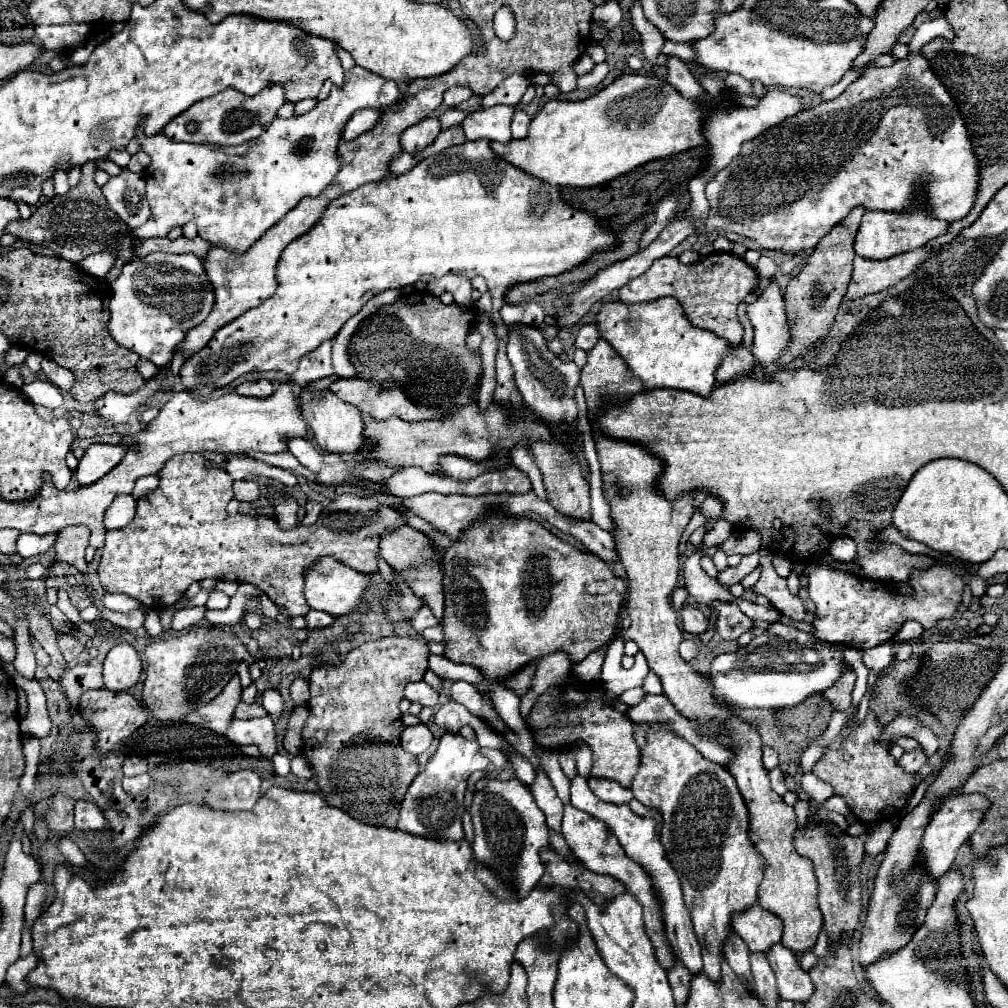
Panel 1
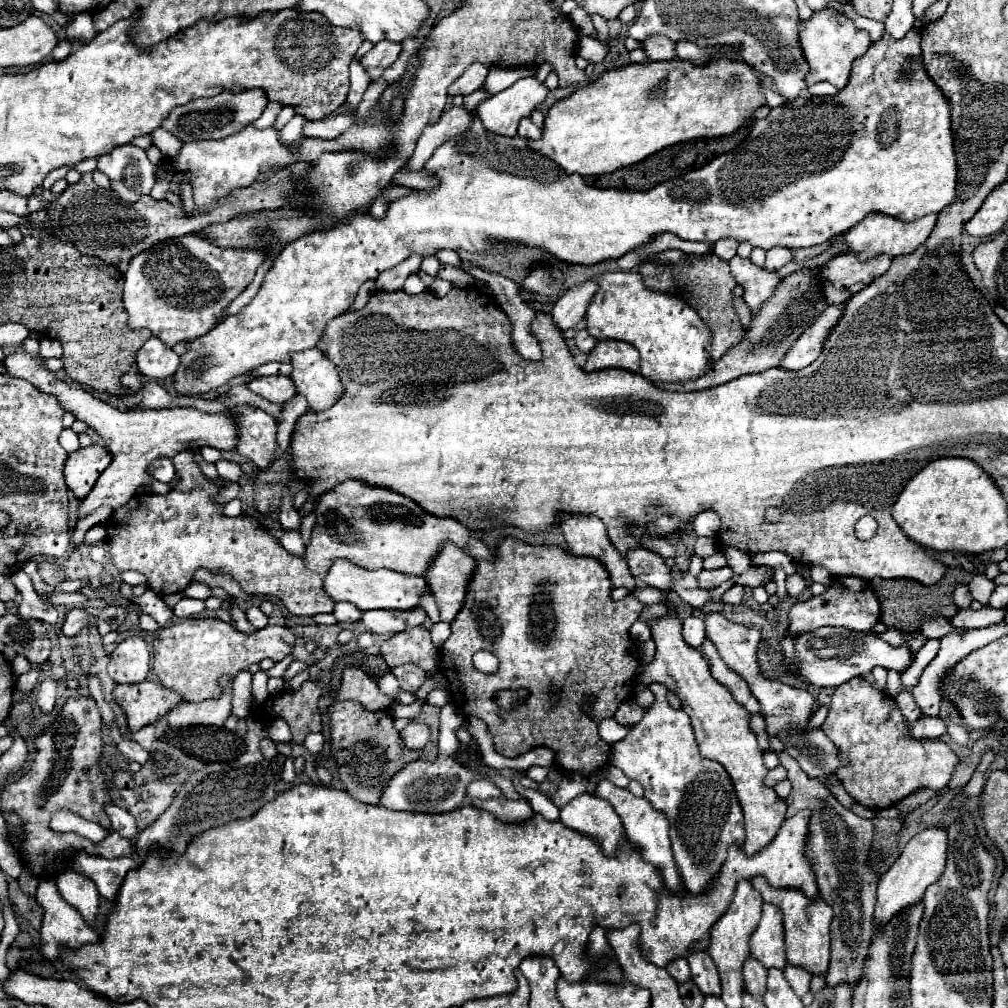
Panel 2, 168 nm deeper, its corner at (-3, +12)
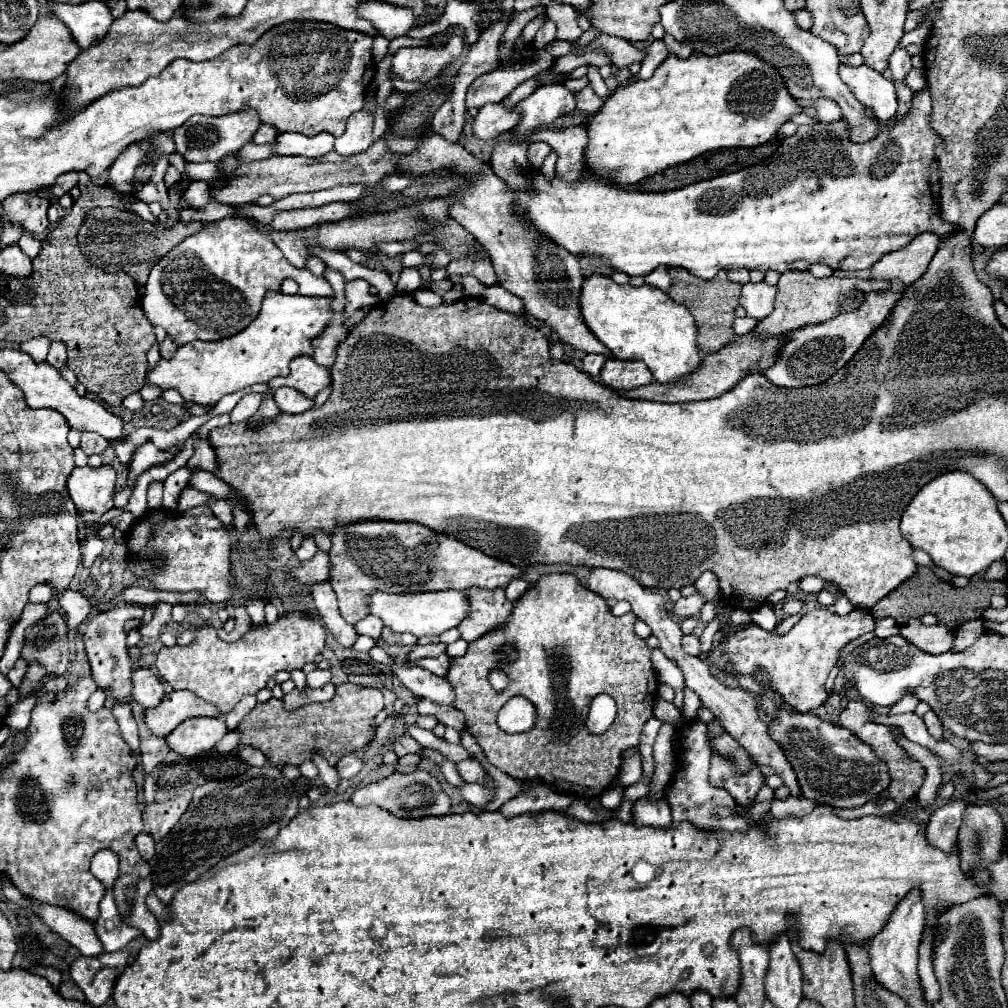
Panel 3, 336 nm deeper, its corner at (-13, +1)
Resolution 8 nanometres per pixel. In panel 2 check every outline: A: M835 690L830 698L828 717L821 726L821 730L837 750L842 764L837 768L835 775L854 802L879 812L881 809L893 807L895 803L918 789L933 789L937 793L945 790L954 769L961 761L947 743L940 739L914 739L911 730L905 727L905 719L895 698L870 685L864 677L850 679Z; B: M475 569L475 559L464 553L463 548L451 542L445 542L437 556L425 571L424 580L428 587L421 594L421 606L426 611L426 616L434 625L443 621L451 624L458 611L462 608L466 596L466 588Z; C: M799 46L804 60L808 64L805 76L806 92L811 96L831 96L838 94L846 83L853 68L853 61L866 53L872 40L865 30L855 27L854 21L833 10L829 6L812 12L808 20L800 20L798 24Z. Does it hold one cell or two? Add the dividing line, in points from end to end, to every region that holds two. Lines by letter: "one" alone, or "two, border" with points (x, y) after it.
A: one
B: two, border (428, 586), (435, 598), (440, 620)
C: two, border (807, 86), (814, 82), (825, 80), (838, 90)

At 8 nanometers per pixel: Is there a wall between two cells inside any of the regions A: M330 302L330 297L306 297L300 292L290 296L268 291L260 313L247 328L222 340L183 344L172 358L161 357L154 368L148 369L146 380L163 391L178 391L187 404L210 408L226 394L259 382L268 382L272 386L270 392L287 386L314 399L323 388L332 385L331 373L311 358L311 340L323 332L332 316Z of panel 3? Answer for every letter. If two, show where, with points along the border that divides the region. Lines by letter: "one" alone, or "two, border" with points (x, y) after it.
A: two, border (310, 357), (304, 354), (297, 355), (289, 363), (286, 375), (277, 376), (268, 382)

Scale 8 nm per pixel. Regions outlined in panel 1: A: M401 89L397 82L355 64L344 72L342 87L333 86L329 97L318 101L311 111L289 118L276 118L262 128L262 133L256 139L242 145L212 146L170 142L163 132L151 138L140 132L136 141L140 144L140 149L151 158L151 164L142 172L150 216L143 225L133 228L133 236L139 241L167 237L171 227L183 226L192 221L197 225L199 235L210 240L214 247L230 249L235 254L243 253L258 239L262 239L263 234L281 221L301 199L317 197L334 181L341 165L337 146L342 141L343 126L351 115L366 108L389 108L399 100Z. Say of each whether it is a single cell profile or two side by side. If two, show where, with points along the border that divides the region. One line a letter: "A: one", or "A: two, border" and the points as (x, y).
A: one

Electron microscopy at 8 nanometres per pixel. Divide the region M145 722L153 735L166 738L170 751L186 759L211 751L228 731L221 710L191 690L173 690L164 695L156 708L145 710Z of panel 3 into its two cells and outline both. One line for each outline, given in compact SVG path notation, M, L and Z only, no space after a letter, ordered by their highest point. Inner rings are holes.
M173 690L156 706L145 710L145 722L152 734L164 738L179 724L196 717L223 717L216 705L199 698L191 690Z
M196 717L179 724L166 736L170 751L182 758L193 759L212 750L213 746L227 734L223 717Z

